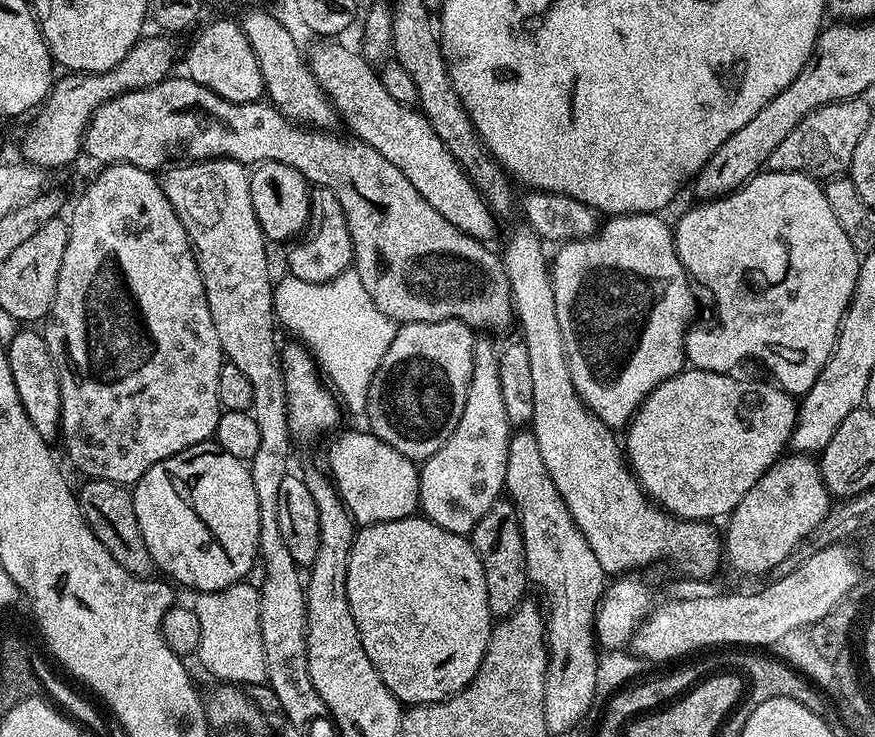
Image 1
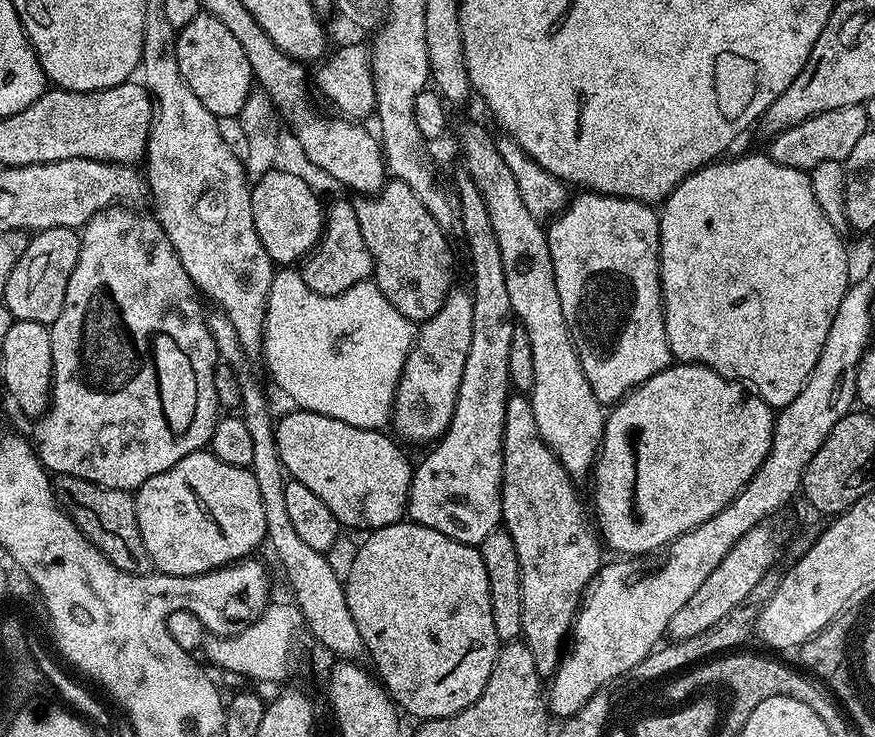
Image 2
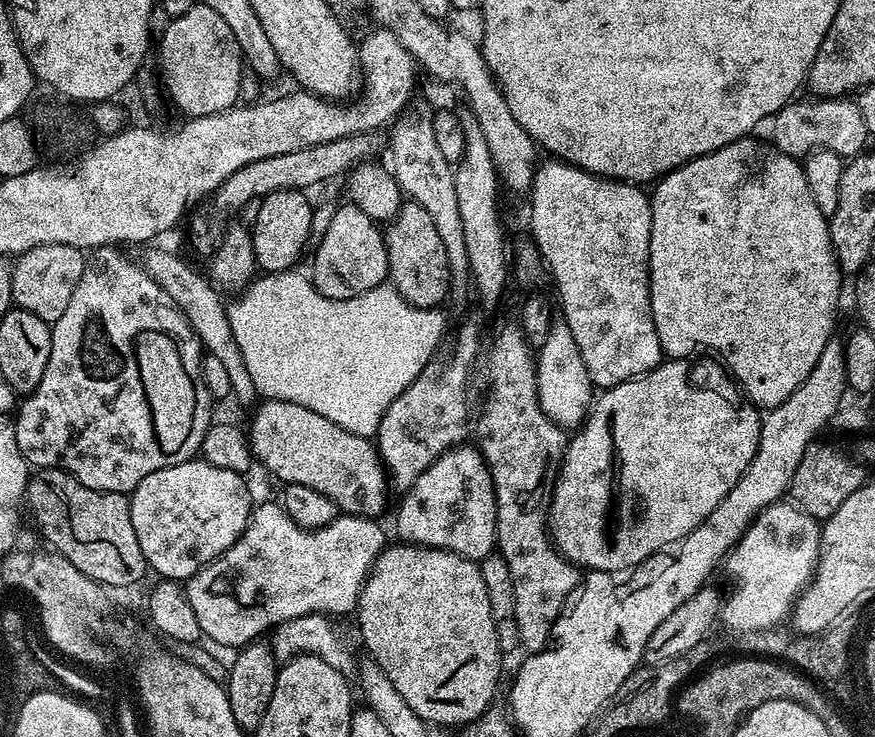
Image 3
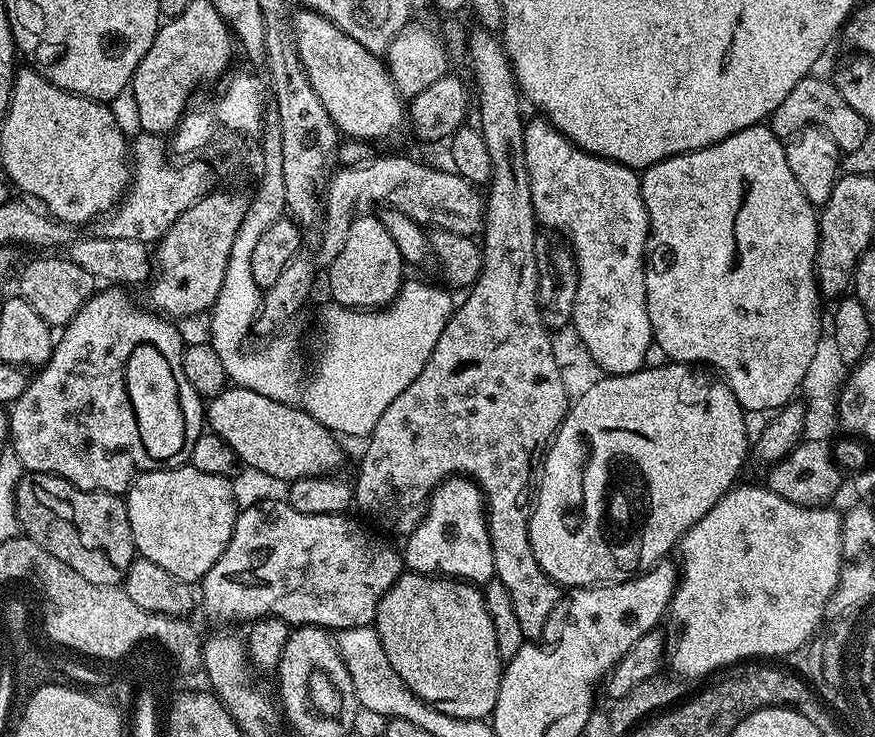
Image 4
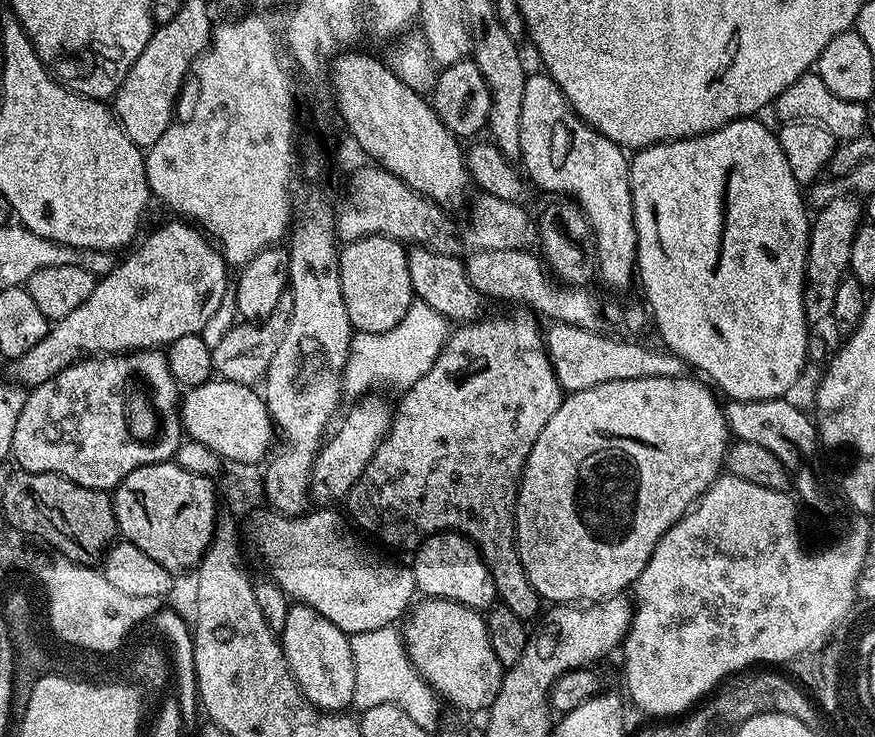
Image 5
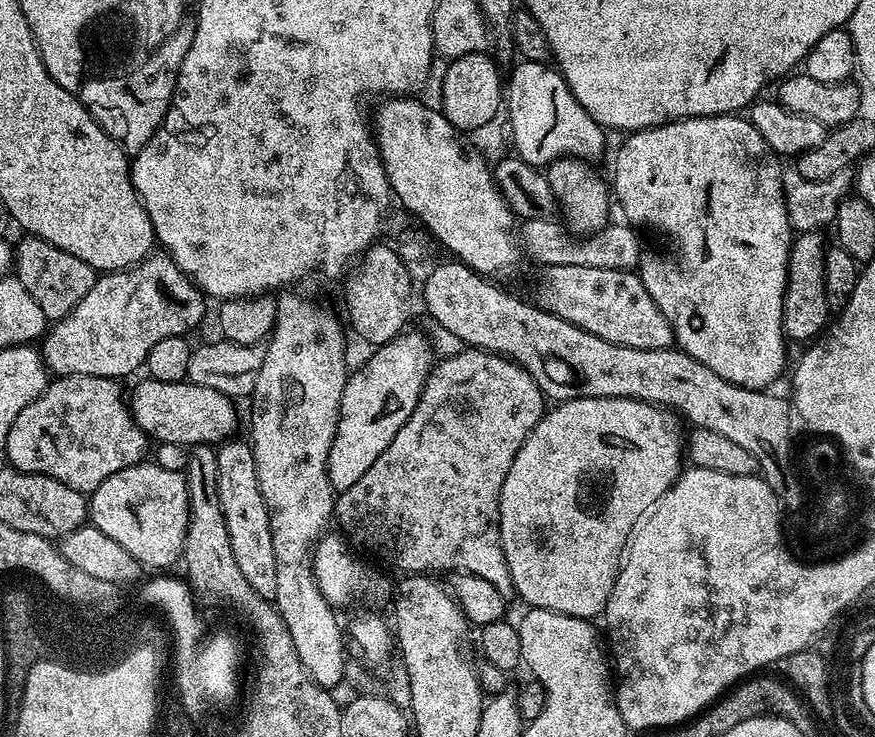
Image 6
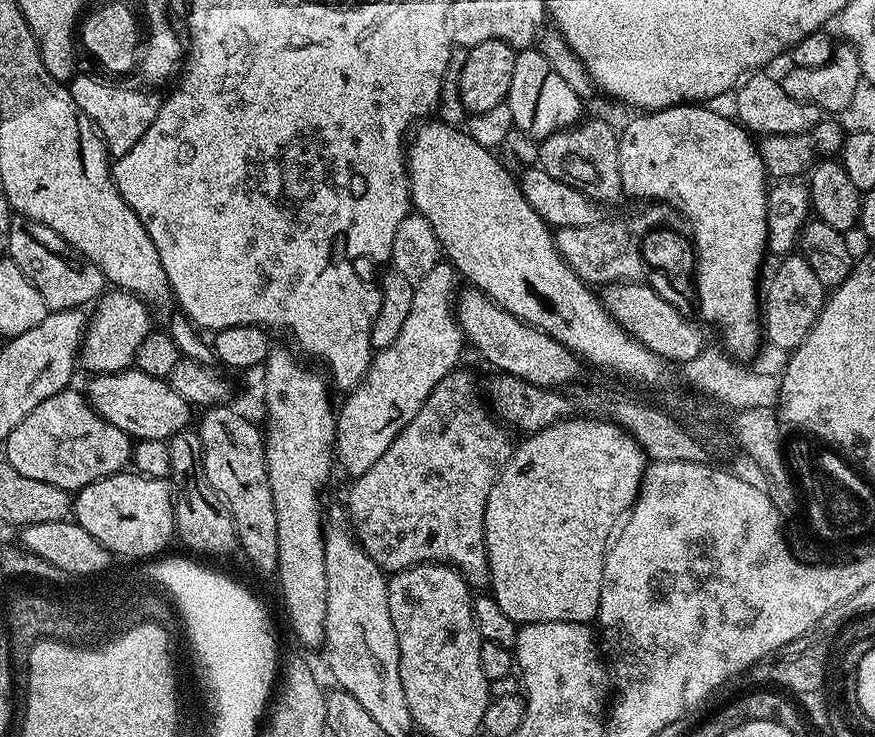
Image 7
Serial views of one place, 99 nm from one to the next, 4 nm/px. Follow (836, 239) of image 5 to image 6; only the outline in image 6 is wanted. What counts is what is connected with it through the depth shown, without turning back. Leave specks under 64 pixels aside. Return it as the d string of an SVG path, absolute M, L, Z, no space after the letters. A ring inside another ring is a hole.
M801 232L792 241L788 259L788 281L782 306L782 326L784 335L789 341L811 342L825 331L829 323L830 309L826 298L826 278L824 277L826 243L824 244L822 237L820 232Z

